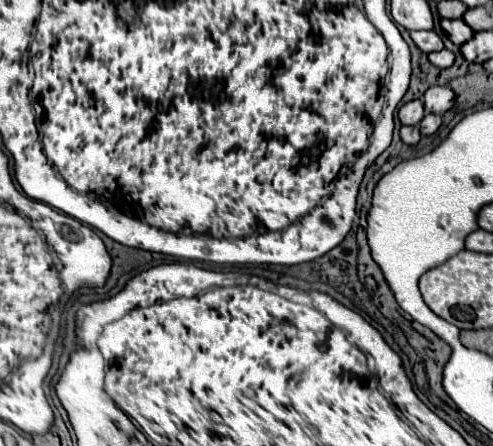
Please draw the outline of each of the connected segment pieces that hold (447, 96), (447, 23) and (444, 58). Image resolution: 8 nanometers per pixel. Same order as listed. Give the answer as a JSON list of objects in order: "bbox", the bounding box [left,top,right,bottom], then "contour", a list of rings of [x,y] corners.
[{"bbox":[424,86,454,114],"contour":[[[432,86],[424,94],[424,108],[430,114],[444,114],[454,106],[454,92],[444,86]]]},{"bbox":[440,20,474,46],"contour":[[[442,20],[440,26],[456,46],[466,44],[474,36],[474,30],[464,20]]]},{"bbox":[430,50,454,68],"contour":[[[440,50],[440,52],[432,52],[430,56],[430,62],[434,64],[434,66],[438,66],[438,68],[450,68],[452,64],[454,64],[454,52],[450,52],[450,50]]]}]

